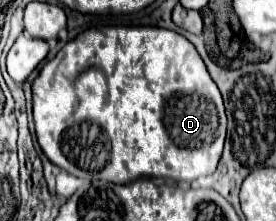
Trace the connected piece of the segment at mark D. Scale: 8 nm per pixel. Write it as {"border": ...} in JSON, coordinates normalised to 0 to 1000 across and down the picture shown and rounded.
{"border":[[[330,122],[170,276],[120,376],[134,638],[185,738],[293,810],[467,828],[496,801],[612,801],[692,828],[779,783],[822,611],[801,412],[728,249],[663,158],[583,122]]]}

